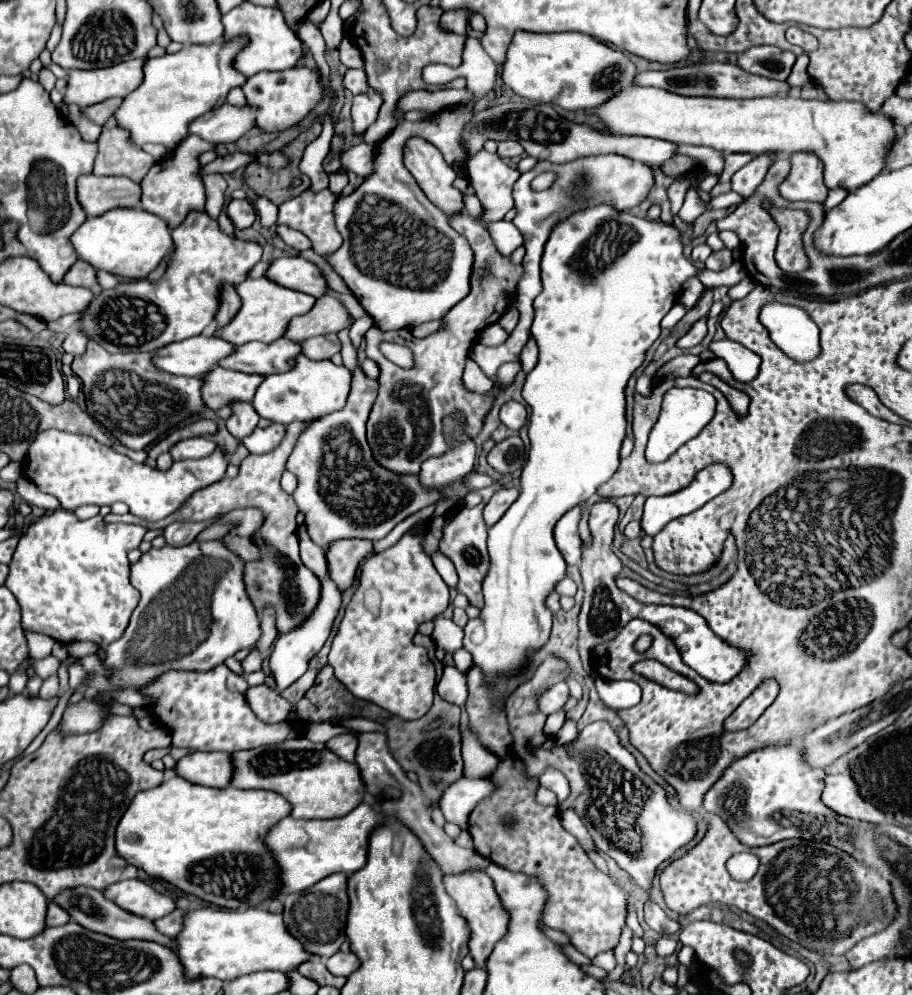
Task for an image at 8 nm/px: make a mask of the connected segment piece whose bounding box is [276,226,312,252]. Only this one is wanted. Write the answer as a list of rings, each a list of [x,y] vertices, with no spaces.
[[[276,226],[276,232],[278,232],[278,236],[280,236],[290,248],[294,248],[294,250],[298,250],[298,252],[312,248],[310,238],[304,236],[302,232],[298,232],[298,230],[292,230],[292,228],[288,228],[288,226]]]

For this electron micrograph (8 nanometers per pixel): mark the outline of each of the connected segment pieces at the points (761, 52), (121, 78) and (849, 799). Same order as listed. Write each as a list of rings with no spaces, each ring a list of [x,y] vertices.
[[[754,46],[738,54],[738,66],[750,74],[758,74],[772,80],[786,80],[796,56],[774,46]]]
[[[124,60],[102,70],[68,70],[64,102],[86,108],[112,96],[122,98],[142,82],[142,64],[144,60]]]
[[[848,774],[826,776],[824,790],[822,790],[822,802],[832,812],[846,816],[846,818],[864,820],[870,824],[882,824],[884,822],[884,814],[878,808],[874,808],[870,802],[860,798],[858,788]]]

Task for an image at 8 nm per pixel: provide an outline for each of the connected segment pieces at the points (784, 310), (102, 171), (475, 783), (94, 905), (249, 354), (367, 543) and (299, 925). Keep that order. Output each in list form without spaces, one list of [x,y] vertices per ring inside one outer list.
[[[770,302],[760,312],[772,342],[795,361],[811,361],[820,356],[818,328],[802,308]]]
[[[122,128],[102,130],[98,138],[98,156],[94,162],[94,174],[98,176],[126,176],[134,182],[142,182],[142,176],[154,166],[154,158],[140,148],[130,148],[126,132]]]
[[[460,778],[458,784],[452,784],[452,788],[446,788],[440,808],[446,818],[446,822],[456,824],[460,830],[468,828],[468,816],[474,810],[474,806],[490,796],[494,792],[494,784],[486,778],[482,780],[466,780]]]
[[[78,886],[78,888],[62,890],[58,896],[54,896],[52,902],[58,904],[60,908],[64,908],[70,914],[70,920],[74,920],[76,924],[80,924],[80,926],[84,926],[84,928],[88,928],[92,932],[114,936],[118,940],[128,940],[128,938],[154,940],[154,942],[158,942],[162,946],[170,946],[172,948],[172,938],[158,934],[150,920],[142,920],[138,916],[130,916],[130,912],[122,912],[122,908],[118,908],[116,904],[110,904],[110,900],[106,900],[100,890]]]
[[[278,338],[270,344],[248,342],[236,346],[232,354],[228,354],[218,362],[218,366],[258,376],[268,376],[268,374],[288,372],[294,366],[294,358],[298,354],[300,354],[298,342],[290,342],[286,338]]]
[[[334,540],[326,548],[326,562],[328,562],[328,576],[336,582],[338,590],[344,592],[352,586],[358,564],[372,552],[372,540]]]
[[[330,874],[312,888],[290,894],[284,898],[284,924],[288,932],[304,944],[304,948],[320,958],[328,960],[332,954],[338,952],[340,944],[346,940],[344,926],[346,926],[346,914],[348,914],[348,896],[346,896],[346,874]]]

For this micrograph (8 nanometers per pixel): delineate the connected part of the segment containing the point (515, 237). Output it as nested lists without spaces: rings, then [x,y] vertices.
[[[494,222],[488,226],[488,234],[492,236],[496,250],[502,252],[502,256],[512,254],[522,244],[522,236],[512,222]]]

